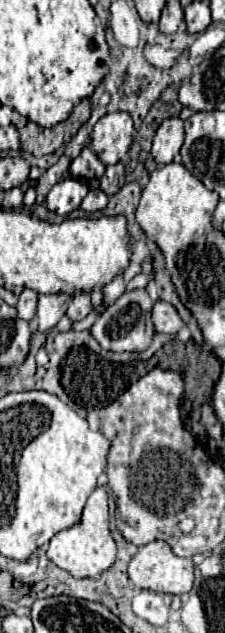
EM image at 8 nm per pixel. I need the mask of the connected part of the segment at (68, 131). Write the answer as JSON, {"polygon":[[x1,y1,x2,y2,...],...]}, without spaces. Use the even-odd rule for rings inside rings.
{"polygon":[[84,98,70,114,70,118,58,126,42,128,36,122,28,122,20,130,22,150,30,152,32,156,44,156,58,150,66,140,70,140,80,126,90,118,90,100]]}

